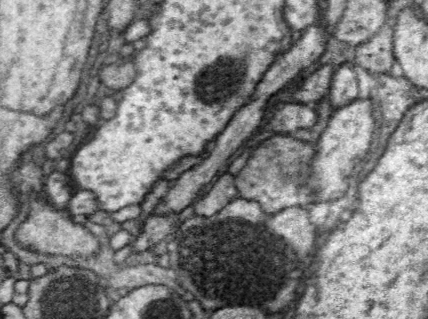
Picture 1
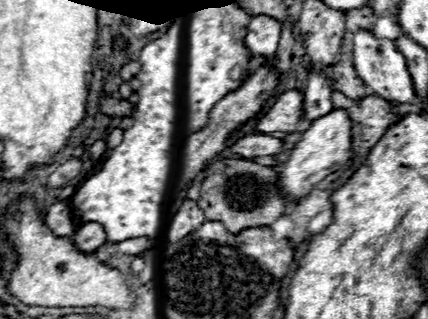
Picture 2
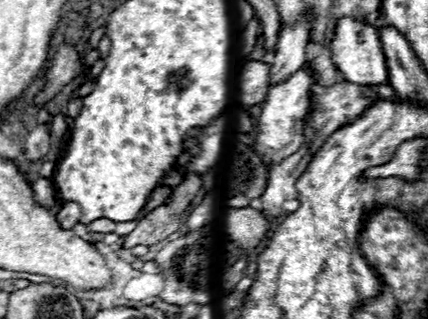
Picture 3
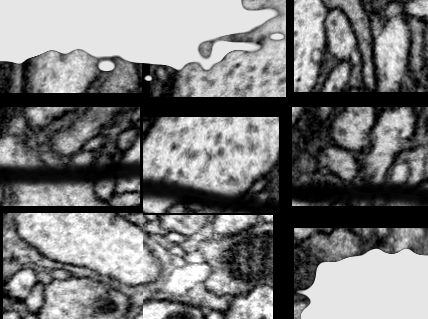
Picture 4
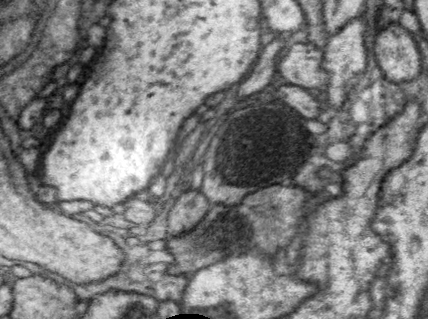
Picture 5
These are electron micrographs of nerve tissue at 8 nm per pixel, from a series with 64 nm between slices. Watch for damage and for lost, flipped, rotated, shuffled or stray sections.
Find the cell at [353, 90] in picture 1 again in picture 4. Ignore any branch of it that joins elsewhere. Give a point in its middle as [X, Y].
[391, 53]

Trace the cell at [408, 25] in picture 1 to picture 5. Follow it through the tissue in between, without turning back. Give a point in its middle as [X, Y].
[395, 49]

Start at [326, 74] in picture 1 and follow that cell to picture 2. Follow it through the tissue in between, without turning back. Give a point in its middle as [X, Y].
[283, 119]

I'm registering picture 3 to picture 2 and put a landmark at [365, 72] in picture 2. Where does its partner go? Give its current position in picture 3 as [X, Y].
[337, 47]

